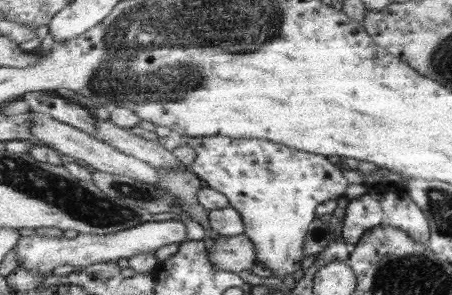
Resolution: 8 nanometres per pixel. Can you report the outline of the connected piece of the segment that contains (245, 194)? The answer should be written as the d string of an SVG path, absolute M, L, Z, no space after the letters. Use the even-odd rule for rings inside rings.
M224 135L212 137L187 136L187 144L197 153L190 169L205 181L205 185L223 193L230 200L230 206L235 207L243 217L245 235L256 244L258 265L272 270L276 278L284 278L296 272L301 272L304 255L304 244L309 227L318 218L317 207L331 199L345 196L349 179L345 171L330 163L325 155L298 151L283 143L274 143L270 139L232 139Z

